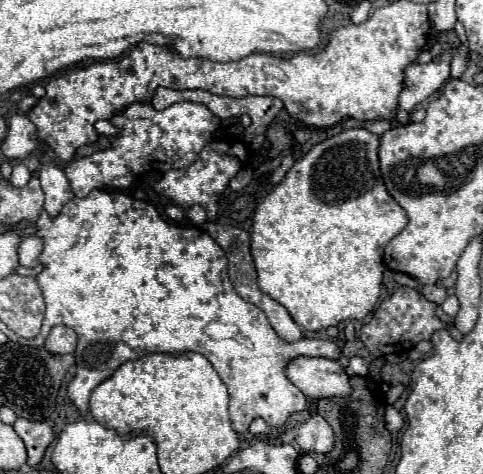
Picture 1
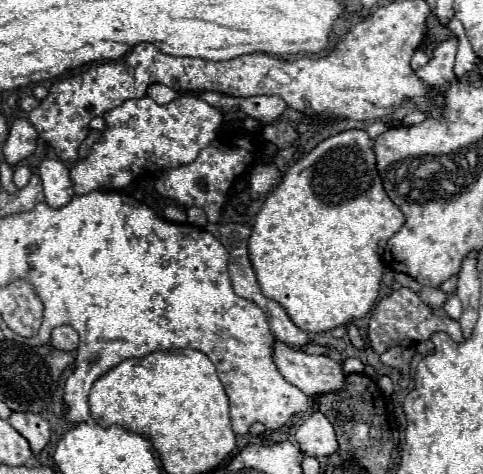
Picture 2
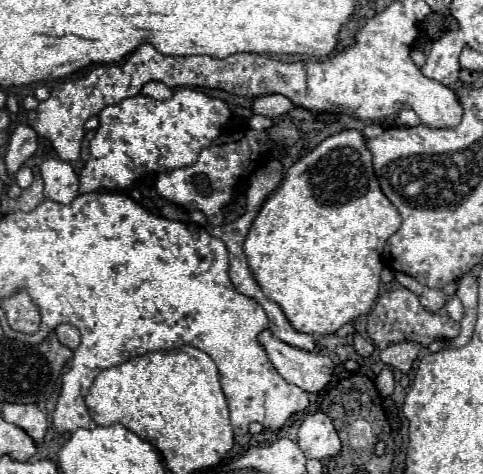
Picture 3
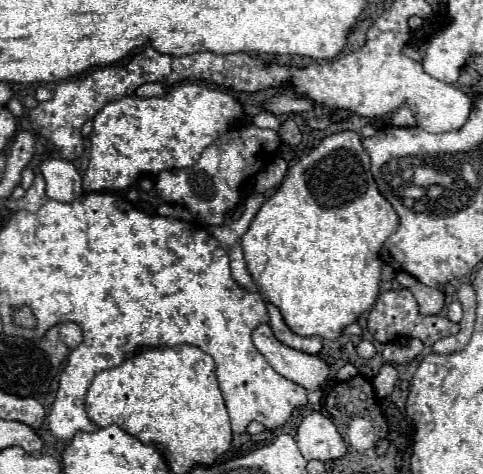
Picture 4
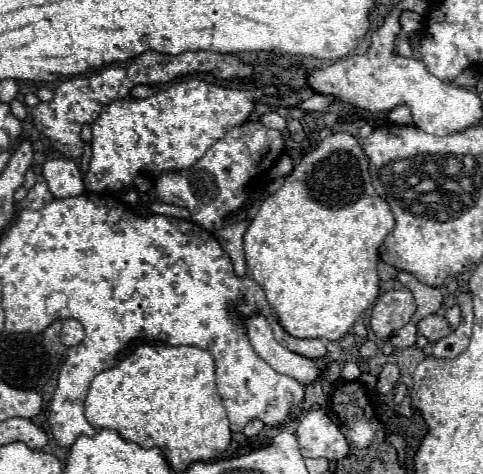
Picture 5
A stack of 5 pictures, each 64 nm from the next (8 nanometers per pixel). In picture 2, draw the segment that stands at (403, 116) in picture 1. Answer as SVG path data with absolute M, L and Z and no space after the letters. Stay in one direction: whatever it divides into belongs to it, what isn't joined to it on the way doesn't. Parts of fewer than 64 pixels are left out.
M456 37L444 41L434 50L430 62L426 66L418 68L416 74L424 82L428 82L430 86L436 86L436 88L442 88L446 84L452 84L456 80L456 74L453 68L457 49L458 39Z

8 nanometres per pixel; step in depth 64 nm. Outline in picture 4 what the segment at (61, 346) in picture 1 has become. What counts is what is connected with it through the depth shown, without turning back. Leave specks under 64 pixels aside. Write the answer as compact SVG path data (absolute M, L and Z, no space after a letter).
M62 322L60 324L60 340L72 350L82 342L82 330L74 322Z

